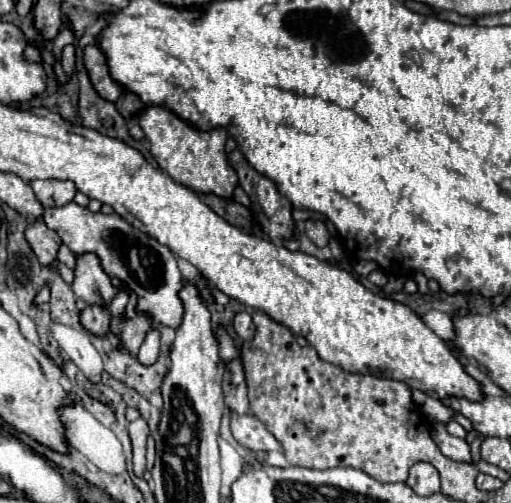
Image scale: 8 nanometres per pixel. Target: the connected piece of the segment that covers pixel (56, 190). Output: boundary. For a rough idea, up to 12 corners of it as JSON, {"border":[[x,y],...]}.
{"border":[[31,180],[43,206],[69,204],[77,192],[71,180]]}

